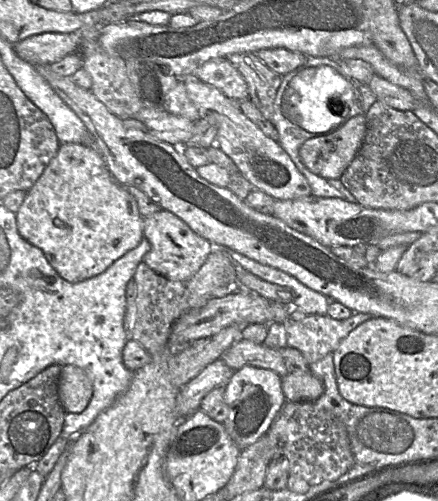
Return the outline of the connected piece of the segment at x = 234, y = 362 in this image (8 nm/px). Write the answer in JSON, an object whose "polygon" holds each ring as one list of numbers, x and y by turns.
{"polygon":[[239,339,220,358,234,371,249,365,270,369,281,377,289,373,280,350,263,343]]}

